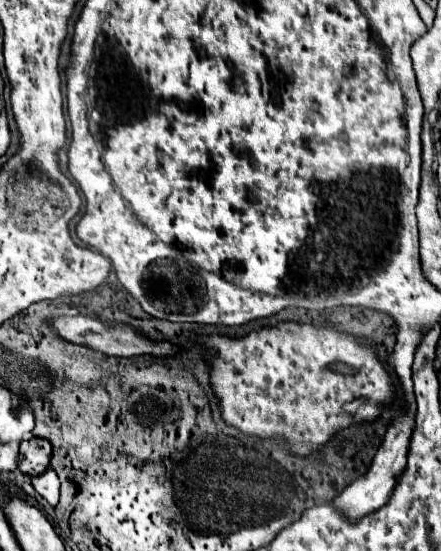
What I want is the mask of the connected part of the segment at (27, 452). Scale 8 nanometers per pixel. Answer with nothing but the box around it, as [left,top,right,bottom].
[19,437,51,475]

